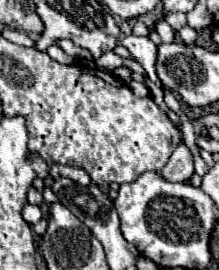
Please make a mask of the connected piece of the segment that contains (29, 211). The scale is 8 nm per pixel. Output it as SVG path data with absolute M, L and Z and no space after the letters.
M26 205L24 209L22 209L22 217L24 217L24 221L28 221L30 225L34 225L36 221L40 221L40 217L42 217L42 213L40 213L40 207L38 205Z

